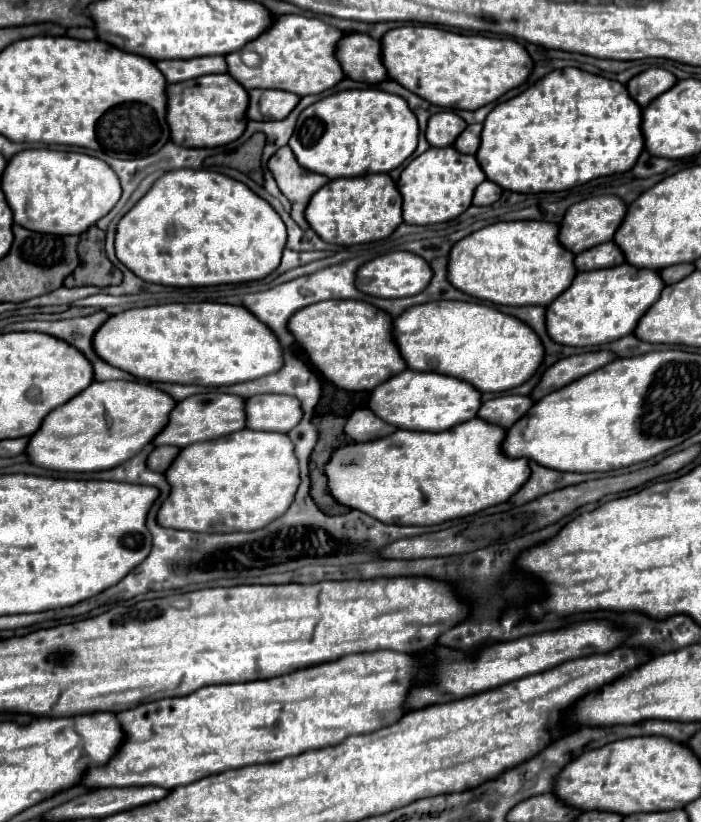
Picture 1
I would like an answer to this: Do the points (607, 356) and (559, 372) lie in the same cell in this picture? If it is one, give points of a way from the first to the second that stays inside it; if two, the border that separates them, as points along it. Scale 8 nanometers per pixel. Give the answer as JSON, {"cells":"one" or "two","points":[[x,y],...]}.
{"cells":"one","points":[[582,369]]}

